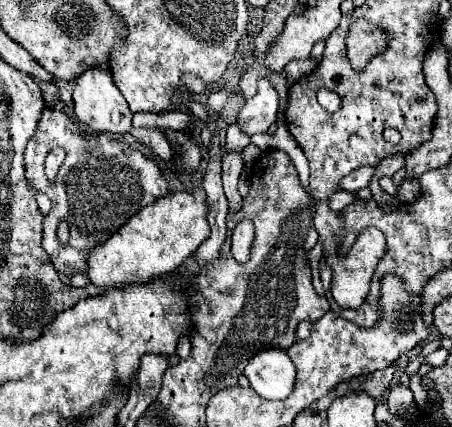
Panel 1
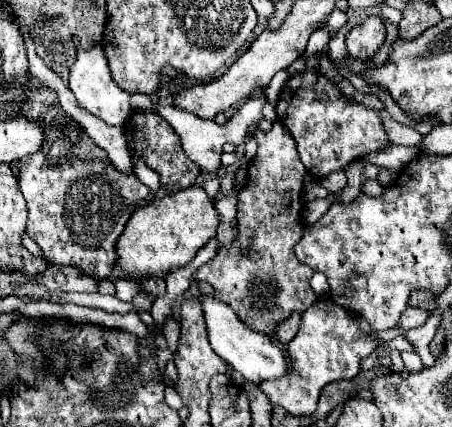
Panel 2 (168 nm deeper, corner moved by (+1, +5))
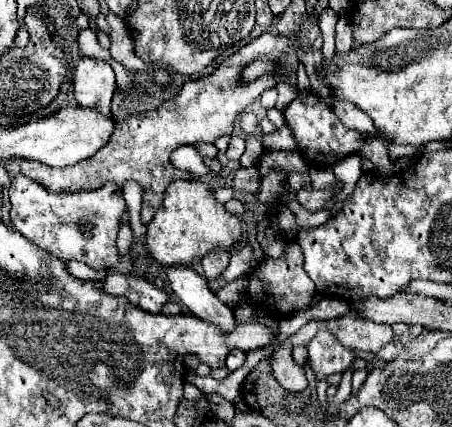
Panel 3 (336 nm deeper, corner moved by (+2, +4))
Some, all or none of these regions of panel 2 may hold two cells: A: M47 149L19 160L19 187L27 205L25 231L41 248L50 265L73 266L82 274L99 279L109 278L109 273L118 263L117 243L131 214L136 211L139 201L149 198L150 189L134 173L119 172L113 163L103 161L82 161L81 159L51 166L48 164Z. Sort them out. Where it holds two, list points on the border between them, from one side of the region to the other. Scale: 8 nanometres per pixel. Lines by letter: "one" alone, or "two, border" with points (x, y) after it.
A: one

